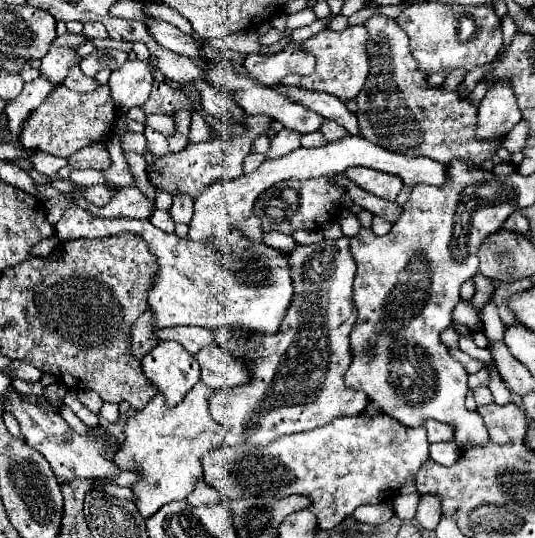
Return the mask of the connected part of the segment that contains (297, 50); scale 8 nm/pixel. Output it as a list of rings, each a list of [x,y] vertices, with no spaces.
[[[287,46],[275,56],[251,54],[247,56],[249,74],[261,84],[279,84],[287,74],[311,74],[315,66],[315,58],[305,54],[301,46]]]

